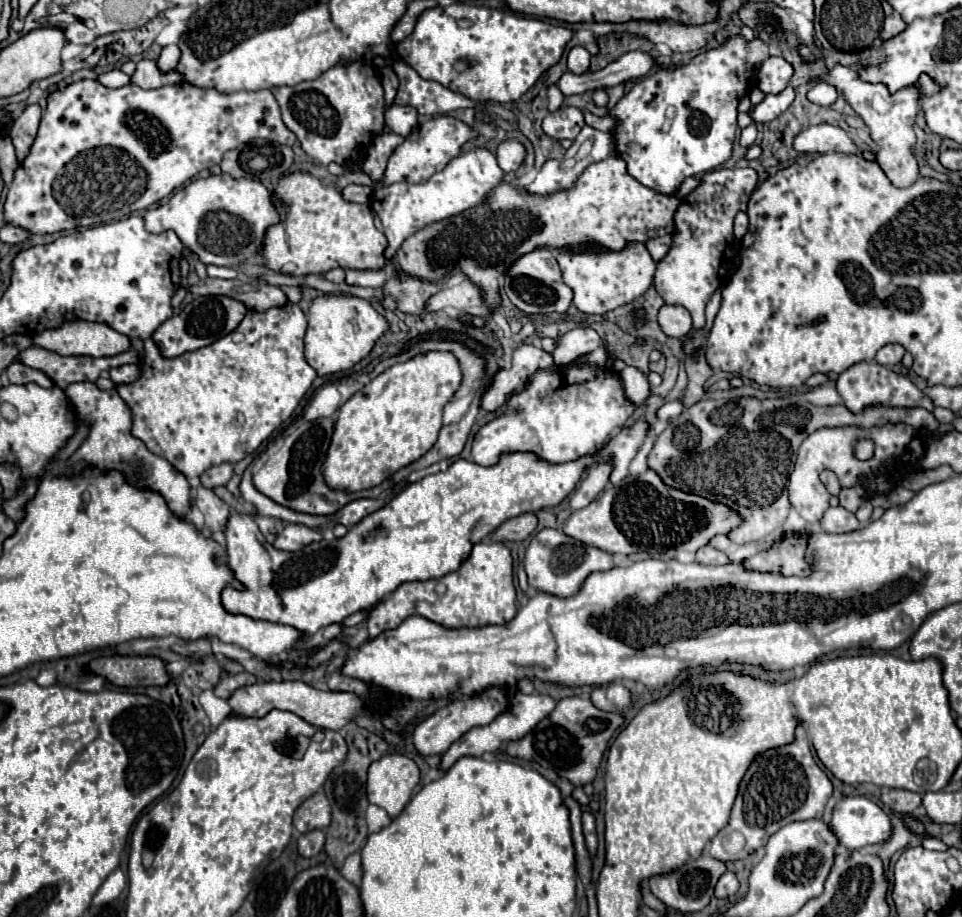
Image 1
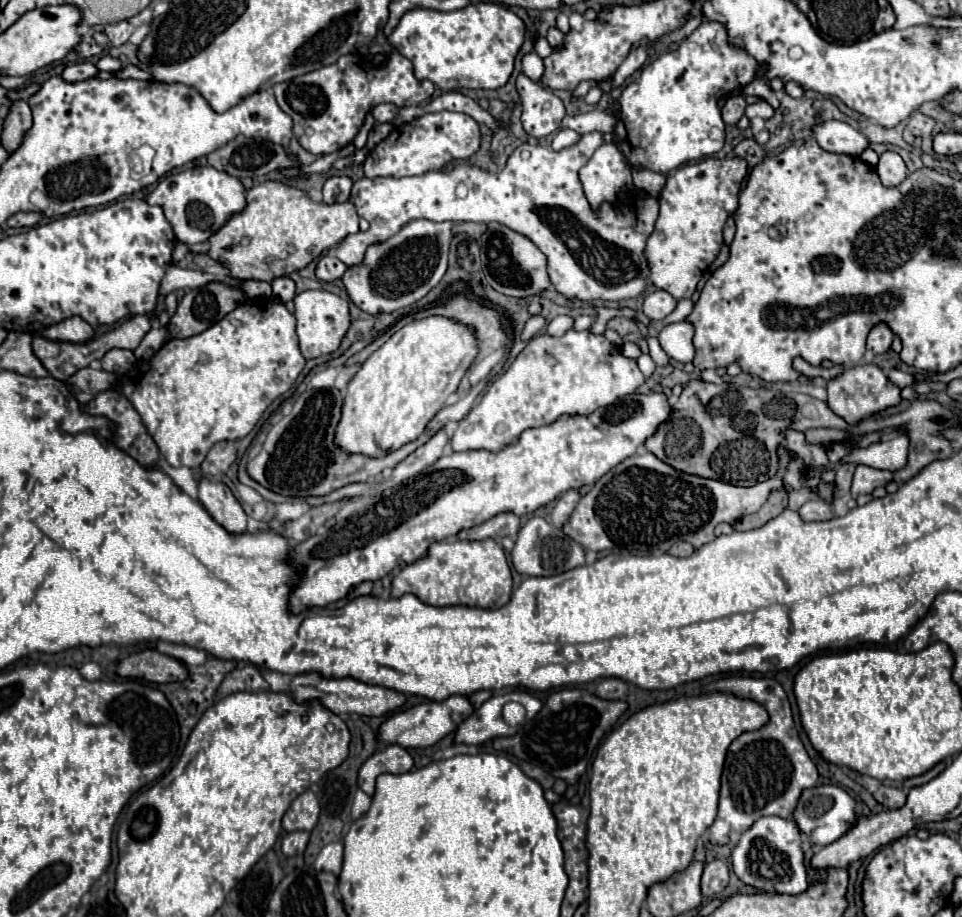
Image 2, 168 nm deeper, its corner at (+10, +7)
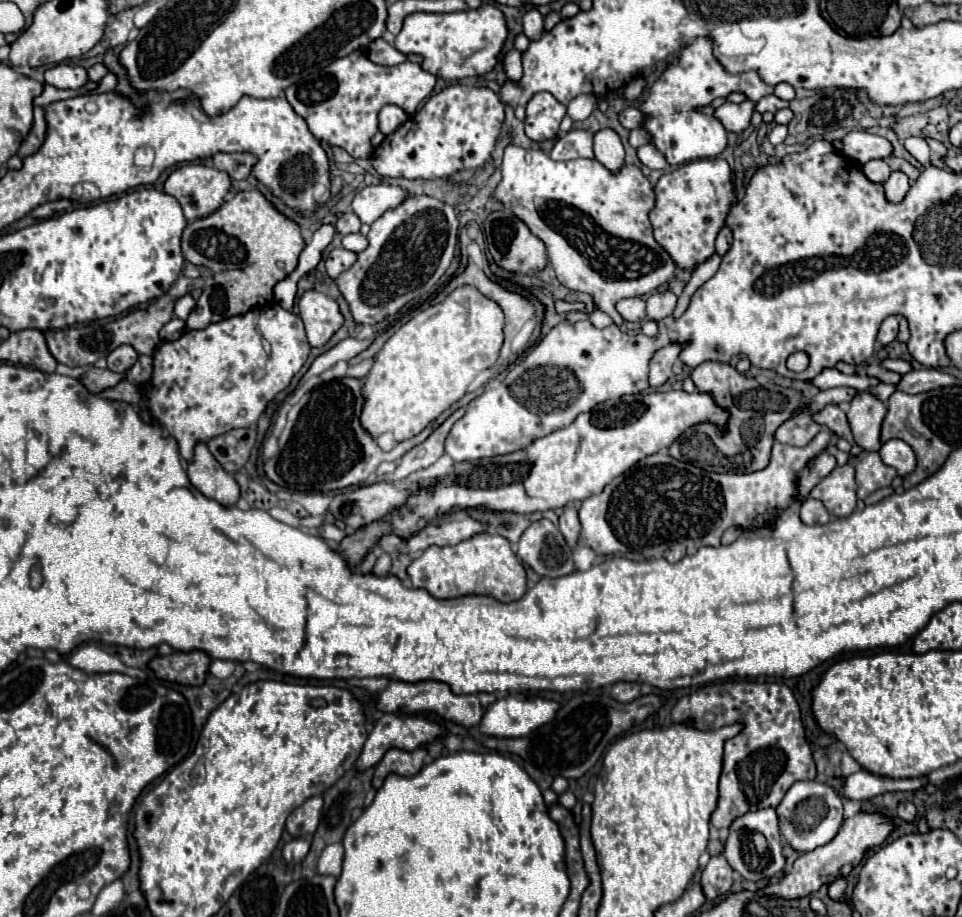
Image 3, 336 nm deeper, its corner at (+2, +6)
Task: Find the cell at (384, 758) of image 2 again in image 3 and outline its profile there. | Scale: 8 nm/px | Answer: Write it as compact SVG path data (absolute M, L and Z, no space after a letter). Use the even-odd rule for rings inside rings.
M418 747L414 751L402 751L402 749L390 749L384 759L376 765L374 771L374 779L380 783L382 779L386 779L388 773L396 773L396 775L404 775L404 777L412 777L416 775L422 765L426 761L426 749Z

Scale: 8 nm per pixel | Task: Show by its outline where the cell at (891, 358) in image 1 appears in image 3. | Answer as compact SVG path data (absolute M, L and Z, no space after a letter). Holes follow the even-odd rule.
M886 317L880 325L880 331L878 331L878 343L880 347L886 347L890 345L898 335L898 319L896 317Z

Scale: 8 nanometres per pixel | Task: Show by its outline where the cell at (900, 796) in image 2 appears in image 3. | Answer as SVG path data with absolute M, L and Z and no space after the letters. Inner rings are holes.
M900 801L898 803L898 817L902 819L902 821L908 821L908 823L912 823L914 819L916 819L916 805L912 803L912 801Z

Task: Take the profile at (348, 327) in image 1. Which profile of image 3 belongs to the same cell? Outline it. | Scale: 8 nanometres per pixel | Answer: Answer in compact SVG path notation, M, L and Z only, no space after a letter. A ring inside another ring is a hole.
M306 291L298 301L298 309L306 325L308 343L312 347L326 345L330 337L344 325L344 315L340 313L338 303L320 291Z

